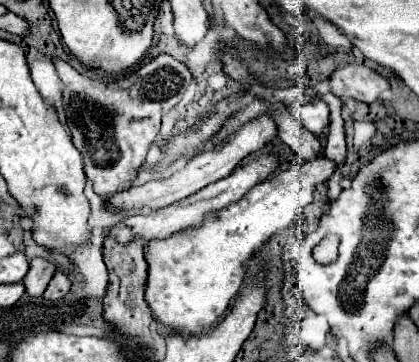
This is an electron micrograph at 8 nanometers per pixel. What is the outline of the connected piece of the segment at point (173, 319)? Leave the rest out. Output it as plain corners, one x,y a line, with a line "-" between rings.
322,158
304,166
290,166
288,170
270,176
262,184
254,186
240,202
232,204
218,212
214,220
206,220
198,228
184,230
166,240
152,240
146,246
146,262
148,262
148,286
146,286
146,302
154,316
170,326
174,332
182,334
202,334
218,324
218,318
224,316
238,294
244,278
244,262
280,228
288,226
300,210
304,210
312,202
312,192
318,182
326,182
334,172
334,162
330,158

